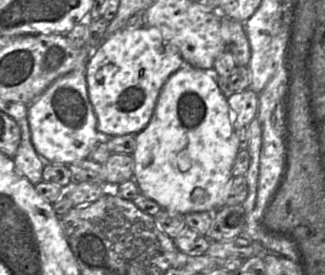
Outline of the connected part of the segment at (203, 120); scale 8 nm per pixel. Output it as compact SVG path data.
M181 67L162 87L147 127L136 135L134 180L140 193L154 200L163 210L182 215L195 212L214 212L224 207L228 184L233 179L232 168L239 152L238 136L227 98L217 83L204 71Z

